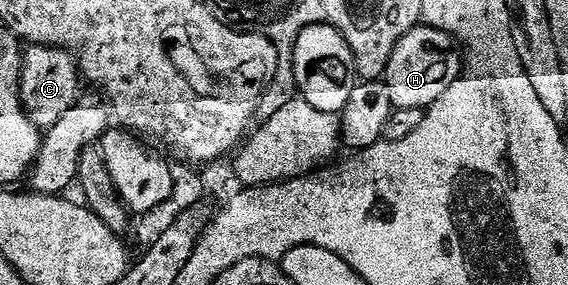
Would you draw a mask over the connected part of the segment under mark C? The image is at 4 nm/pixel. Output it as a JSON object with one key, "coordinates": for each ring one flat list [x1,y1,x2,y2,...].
{"coordinates":[[31,44,25,49,22,62,22,107,26,115,39,128,47,130,56,126,60,118,80,103,83,77,78,61,63,48,50,48,47,44]]}

